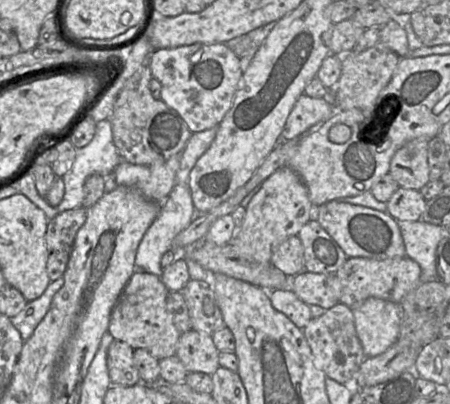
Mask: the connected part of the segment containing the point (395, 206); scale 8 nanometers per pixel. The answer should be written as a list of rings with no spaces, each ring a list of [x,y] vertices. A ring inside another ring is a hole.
[[[399,187],[386,203],[387,213],[395,220],[418,221],[426,199],[417,190]]]

